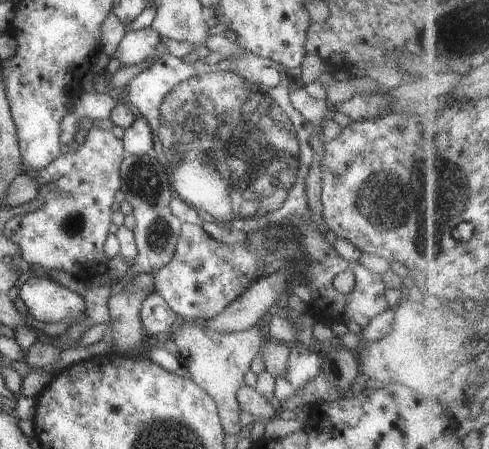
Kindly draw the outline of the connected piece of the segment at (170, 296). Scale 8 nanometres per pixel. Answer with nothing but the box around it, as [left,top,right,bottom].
[152,222,266,321]

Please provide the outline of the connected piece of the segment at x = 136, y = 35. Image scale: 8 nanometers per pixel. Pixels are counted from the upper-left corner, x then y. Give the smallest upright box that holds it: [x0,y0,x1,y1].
[112,26,162,65]

